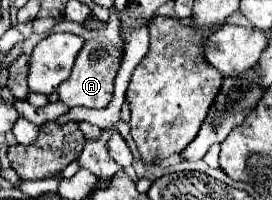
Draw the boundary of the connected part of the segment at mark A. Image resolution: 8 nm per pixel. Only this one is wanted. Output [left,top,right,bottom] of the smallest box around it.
[57,37,121,109]

